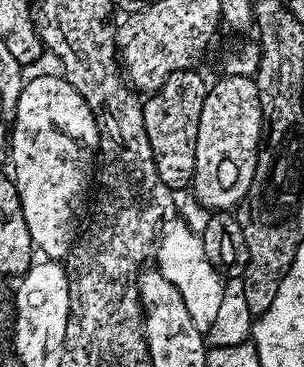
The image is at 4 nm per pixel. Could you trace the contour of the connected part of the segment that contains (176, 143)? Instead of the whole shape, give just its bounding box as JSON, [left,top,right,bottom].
[141,69,199,188]

